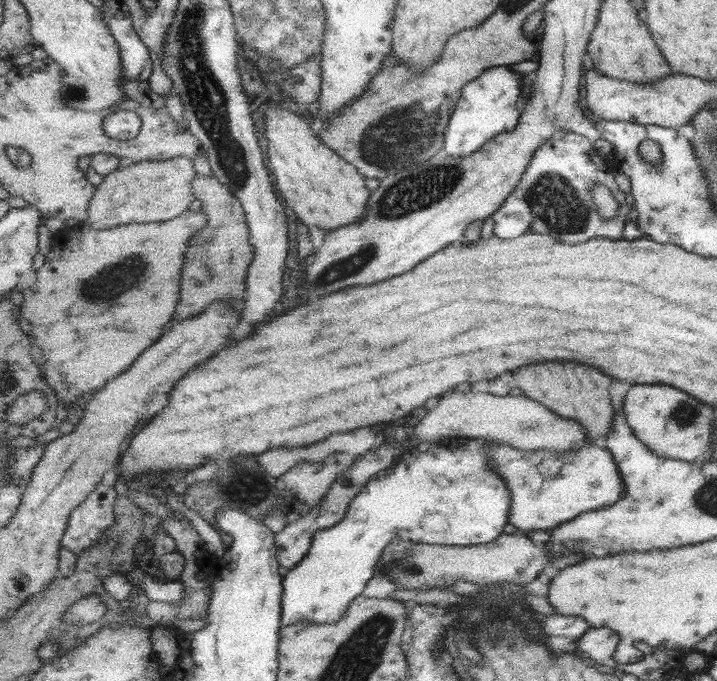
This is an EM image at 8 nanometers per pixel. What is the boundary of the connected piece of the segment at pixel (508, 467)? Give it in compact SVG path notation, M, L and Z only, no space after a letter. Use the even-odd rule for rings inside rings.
M490 441L490 447L488 448L488 456L492 460L492 468L505 479L508 484L510 491L512 492L512 511L509 515L509 523L514 525L519 533L527 530L549 530L549 528L559 527L562 523L576 519L581 513L599 510L600 508L606 507L618 503L619 500L624 499L626 495L626 486L623 477L620 473L620 468L617 466L616 457L607 448L600 448L599 446L585 443L579 448L576 448L570 453L565 452L566 455L558 455L553 451L524 451L518 448L513 448L511 445L505 444L503 441Z

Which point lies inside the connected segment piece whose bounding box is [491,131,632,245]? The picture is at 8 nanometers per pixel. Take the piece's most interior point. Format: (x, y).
(554, 198)

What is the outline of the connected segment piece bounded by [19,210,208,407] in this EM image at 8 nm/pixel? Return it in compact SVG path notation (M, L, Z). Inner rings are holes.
M185 211L181 216L164 220L161 222L149 223L131 223L123 224L113 228L99 230L93 228L88 223L80 223L78 226L64 228L54 235L53 239L59 238L64 234L75 234L81 238L83 246L97 246L97 238L101 240L101 260L93 260L93 258L77 258L71 266L67 266L67 270L57 272L57 268L53 264L48 263L48 255L52 254L52 250L45 256L45 263L36 270L36 282L30 288L22 292L23 302L19 304L20 314L29 322L30 337L33 336L35 344L41 348L41 352L47 358L47 376L51 388L58 394L65 406L77 406L75 400L77 396L83 394L94 394L100 391L111 378L123 374L139 356L144 354L150 347L158 342L160 336L171 325L171 318L175 318L175 310L179 304L179 292L181 292L181 274L183 274L183 264L186 260L186 252L188 252L189 242L196 236L200 230L208 226L208 216L203 211L193 212ZM117 260L119 260L119 308L123 306L141 306L145 310L137 312L135 318L131 320L133 330L125 330L125 328L117 328L117 320L115 320L115 310L117 310Z

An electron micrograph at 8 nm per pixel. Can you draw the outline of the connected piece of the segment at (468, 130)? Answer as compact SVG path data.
M508 66L490 68L482 72L475 81L469 82L461 91L457 108L453 111L445 140L445 150L449 156L469 156L495 136L515 130L519 124L524 87L521 86L521 73Z

